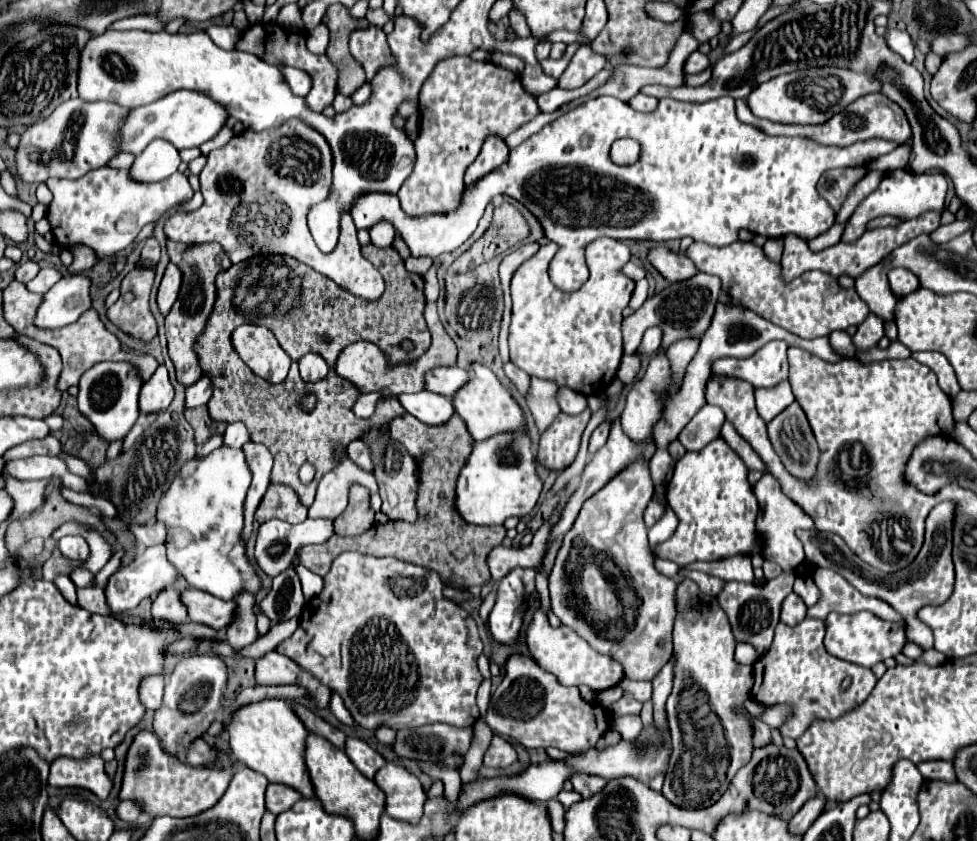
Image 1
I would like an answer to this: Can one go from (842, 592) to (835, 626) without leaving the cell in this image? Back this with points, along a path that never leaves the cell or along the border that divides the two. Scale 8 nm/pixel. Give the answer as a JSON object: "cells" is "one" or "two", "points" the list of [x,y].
{"cells":"two","points":[[825,620],[831,612],[839,614],[870,612],[873,613],[873,616],[880,617],[881,620],[904,627]]}

